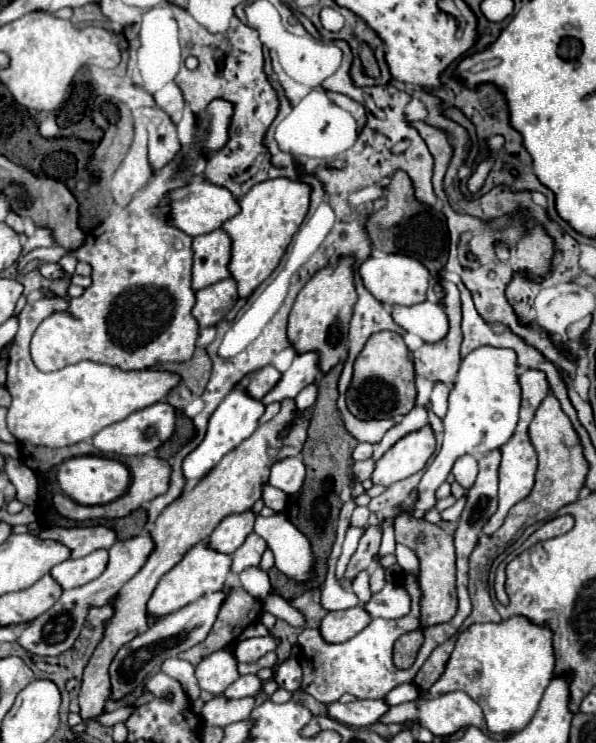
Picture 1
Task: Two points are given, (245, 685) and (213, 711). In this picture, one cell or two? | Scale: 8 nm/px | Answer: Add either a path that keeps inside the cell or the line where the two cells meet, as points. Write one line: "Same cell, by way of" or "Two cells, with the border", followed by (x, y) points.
Two cells, with the border (223, 695), (226, 696), (226, 698), (231, 699), (245, 698), (246, 696), (257, 696)

